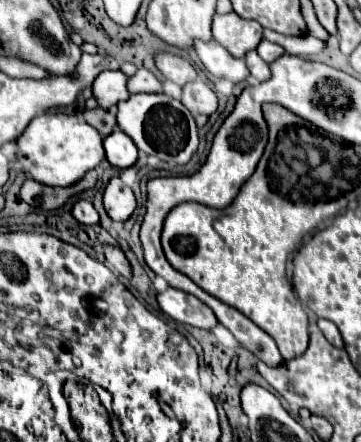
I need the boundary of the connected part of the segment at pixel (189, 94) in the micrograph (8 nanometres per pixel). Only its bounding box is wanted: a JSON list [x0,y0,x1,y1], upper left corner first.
[182,79,218,115]

